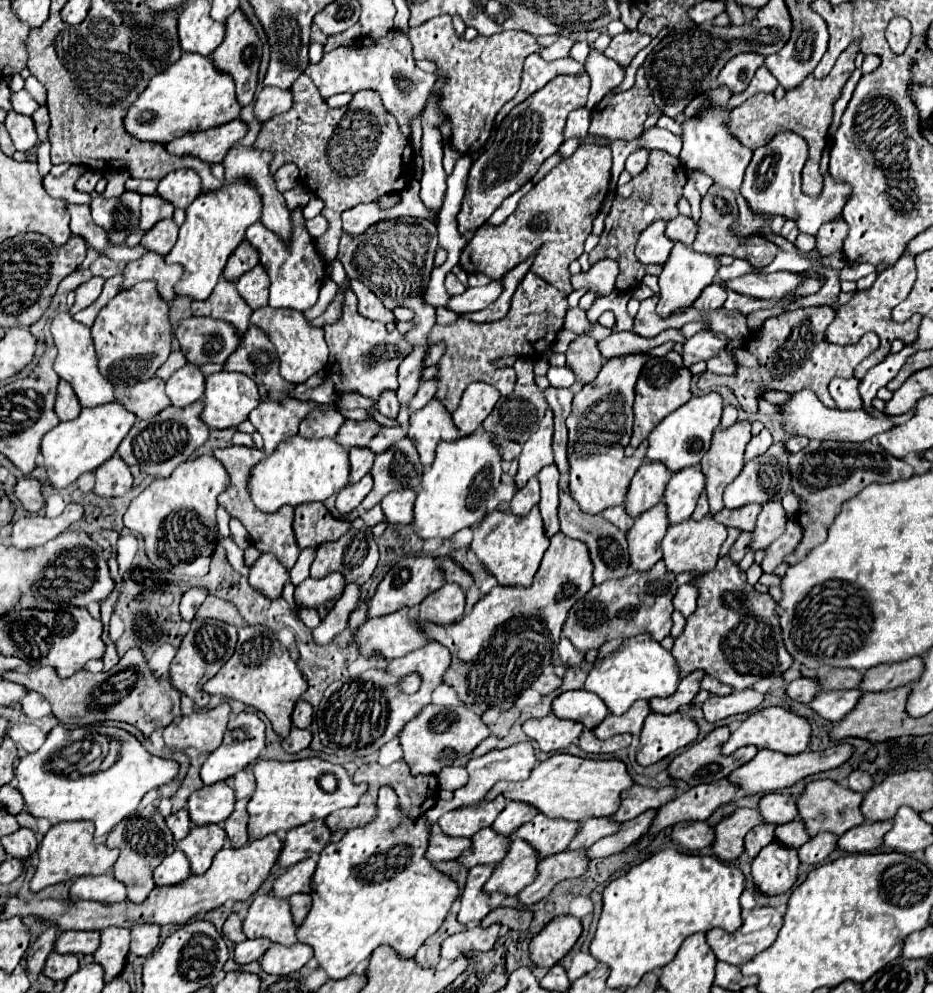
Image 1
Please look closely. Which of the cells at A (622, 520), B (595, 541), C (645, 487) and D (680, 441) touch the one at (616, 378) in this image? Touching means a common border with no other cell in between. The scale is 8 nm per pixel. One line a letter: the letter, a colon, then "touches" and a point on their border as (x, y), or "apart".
A: touches (611, 506)
B: touches (580, 506)
C: touches (631, 479)
D: touches (646, 449)

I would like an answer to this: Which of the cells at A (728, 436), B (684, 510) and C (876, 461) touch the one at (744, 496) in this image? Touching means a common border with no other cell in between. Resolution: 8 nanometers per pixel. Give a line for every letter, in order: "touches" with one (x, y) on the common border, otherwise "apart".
A: touches (729, 483)
B: apart
C: touches (789, 472)

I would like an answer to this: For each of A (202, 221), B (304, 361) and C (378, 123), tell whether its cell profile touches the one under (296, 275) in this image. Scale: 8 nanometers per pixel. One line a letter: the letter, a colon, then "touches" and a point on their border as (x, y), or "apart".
A: touches (249, 227)
B: touches (286, 308)
C: touches (318, 252)

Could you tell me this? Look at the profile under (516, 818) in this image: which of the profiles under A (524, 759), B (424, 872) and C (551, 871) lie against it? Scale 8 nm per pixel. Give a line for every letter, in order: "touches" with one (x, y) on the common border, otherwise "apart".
A: apart
B: apart
C: apart

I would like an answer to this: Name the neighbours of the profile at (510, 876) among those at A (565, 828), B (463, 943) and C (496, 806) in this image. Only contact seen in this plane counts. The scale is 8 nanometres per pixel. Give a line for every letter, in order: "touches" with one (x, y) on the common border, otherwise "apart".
A: touches (528, 843)
B: apart
C: apart

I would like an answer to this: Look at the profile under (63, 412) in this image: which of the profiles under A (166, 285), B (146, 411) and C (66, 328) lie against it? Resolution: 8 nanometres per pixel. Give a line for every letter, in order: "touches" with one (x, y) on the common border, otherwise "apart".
A: apart
B: apart
C: touches (73, 390)

